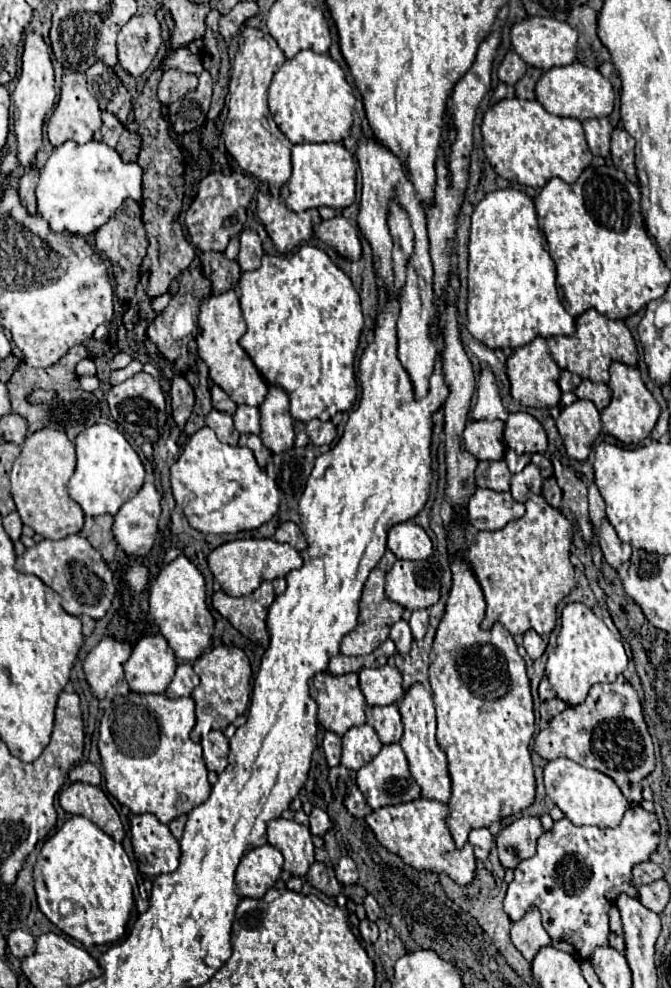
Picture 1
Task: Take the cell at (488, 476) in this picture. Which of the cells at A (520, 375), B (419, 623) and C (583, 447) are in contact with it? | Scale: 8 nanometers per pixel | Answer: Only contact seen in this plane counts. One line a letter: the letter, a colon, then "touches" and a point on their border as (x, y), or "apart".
A: apart
B: apart
C: apart

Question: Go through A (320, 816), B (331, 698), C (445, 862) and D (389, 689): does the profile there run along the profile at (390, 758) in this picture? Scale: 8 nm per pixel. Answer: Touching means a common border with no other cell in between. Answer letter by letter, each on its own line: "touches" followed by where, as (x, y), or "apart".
A: apart
B: apart
C: touches (396, 803)
D: apart

